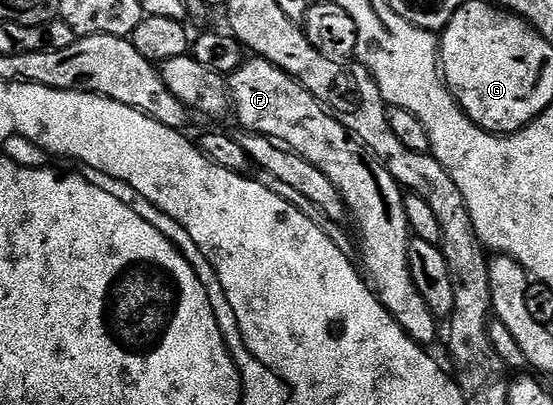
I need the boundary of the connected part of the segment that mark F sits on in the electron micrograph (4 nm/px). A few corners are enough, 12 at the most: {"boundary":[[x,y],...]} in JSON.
{"boundary":[[268,60],[230,74],[232,115],[312,161],[358,226],[360,267],[423,345],[403,188]]}

